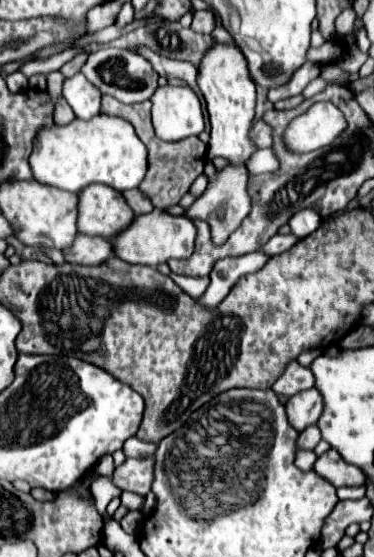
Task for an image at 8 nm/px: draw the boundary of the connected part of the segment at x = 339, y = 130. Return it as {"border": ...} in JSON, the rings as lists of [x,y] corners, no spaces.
{"border":[[[317,102],[303,116],[295,118],[287,126],[283,142],[289,148],[289,152],[313,152],[321,146],[333,144],[333,140],[343,134],[345,126],[345,116],[337,106],[329,102]]]}

